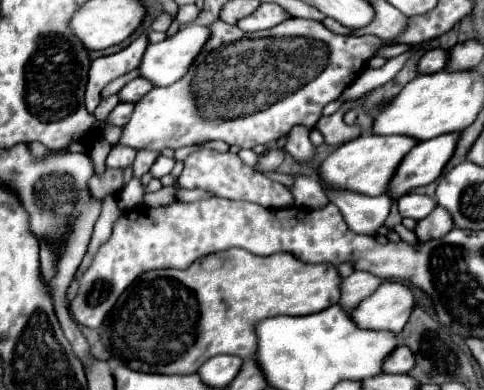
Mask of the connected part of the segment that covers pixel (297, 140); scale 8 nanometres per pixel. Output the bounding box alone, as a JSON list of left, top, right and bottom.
[285,126,315,164]

